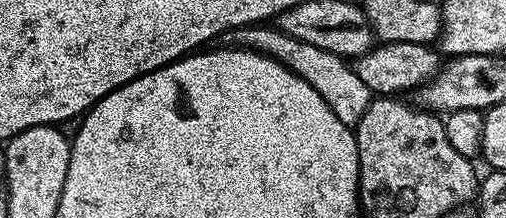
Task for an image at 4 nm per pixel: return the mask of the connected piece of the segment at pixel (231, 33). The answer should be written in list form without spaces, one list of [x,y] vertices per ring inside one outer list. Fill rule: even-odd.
[[[262,22],[250,24],[248,28],[231,28],[219,40],[226,48],[254,48],[299,74],[312,88],[319,90],[319,98],[323,98],[323,102],[327,102],[327,106],[335,110],[335,118],[339,118],[339,122],[344,124],[357,125],[375,99],[375,93],[369,89],[367,82],[363,82],[363,78],[359,78],[359,74],[355,74],[353,64],[346,57],[331,54],[331,50],[319,50],[319,46],[311,46],[311,42],[301,42],[279,27]]]

